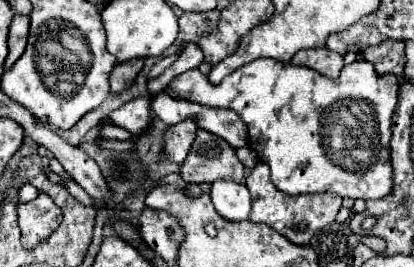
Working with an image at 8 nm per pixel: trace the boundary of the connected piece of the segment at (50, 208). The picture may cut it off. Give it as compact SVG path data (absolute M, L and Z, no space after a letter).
M40 193L38 199L18 207L18 221L22 231L22 245L36 247L60 225L62 211L46 193Z

